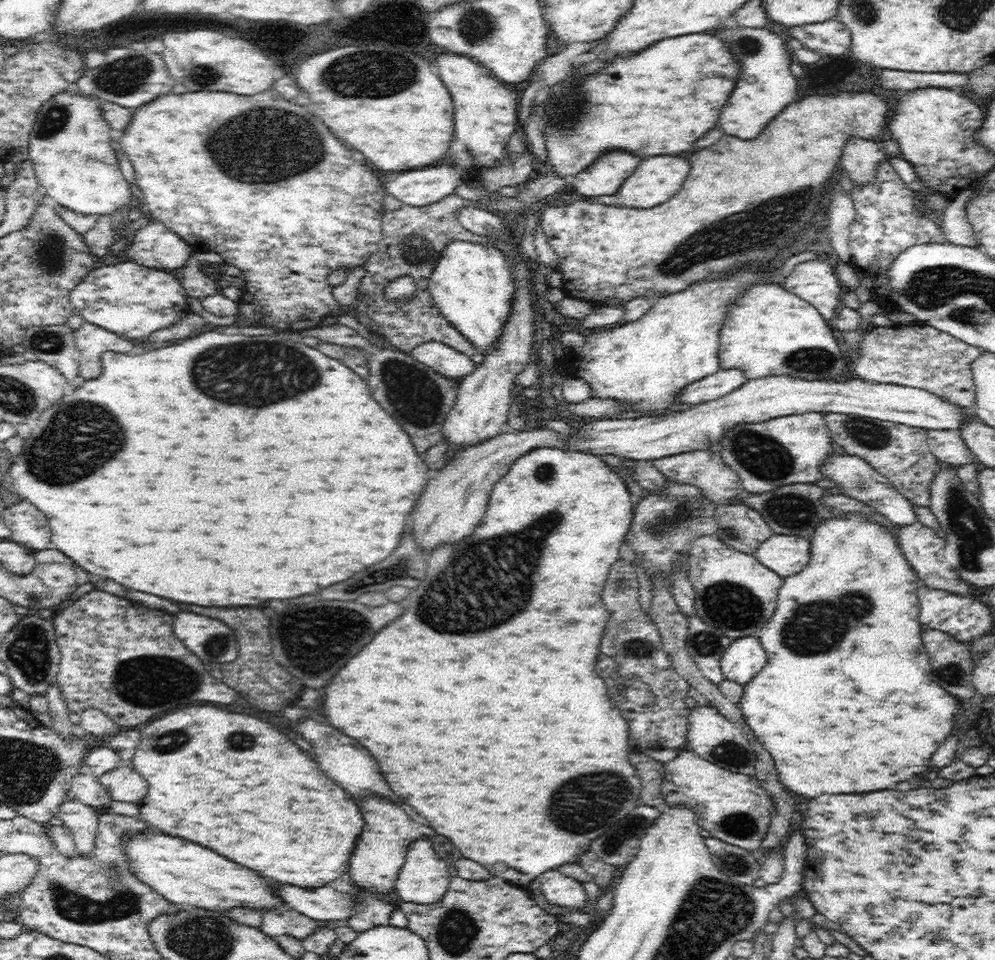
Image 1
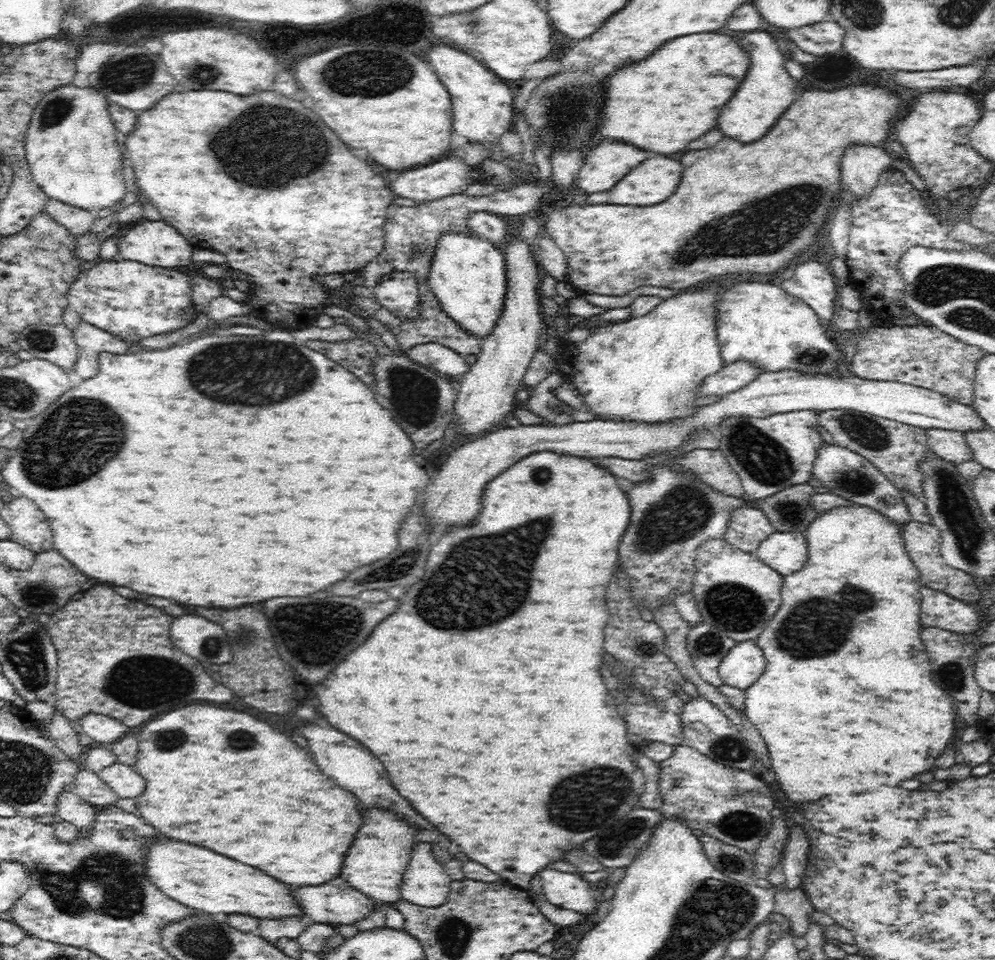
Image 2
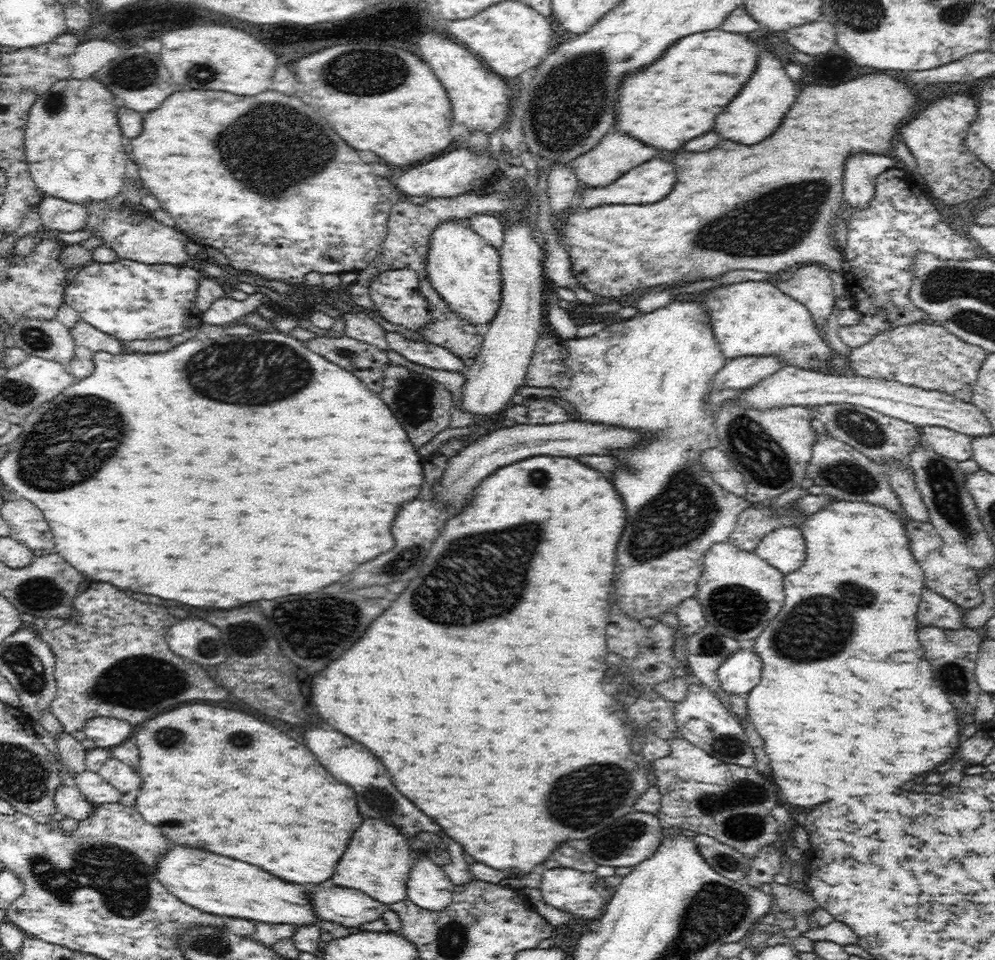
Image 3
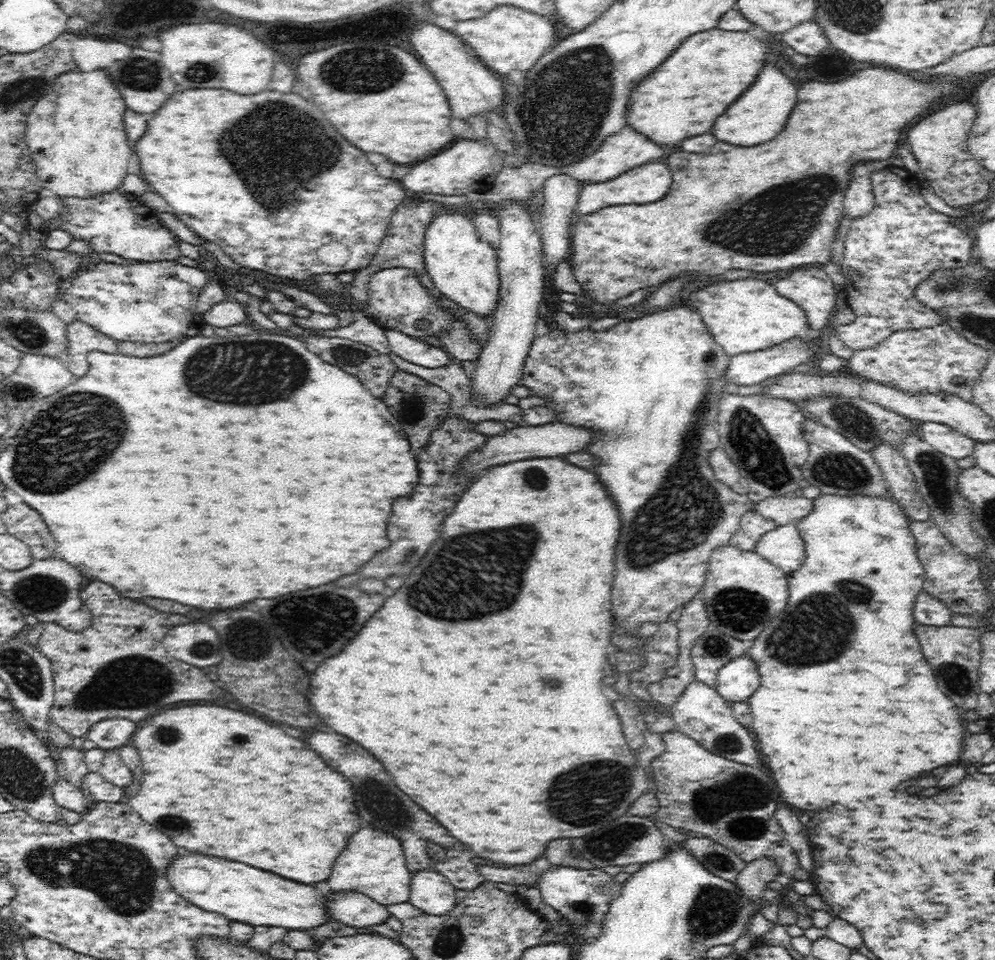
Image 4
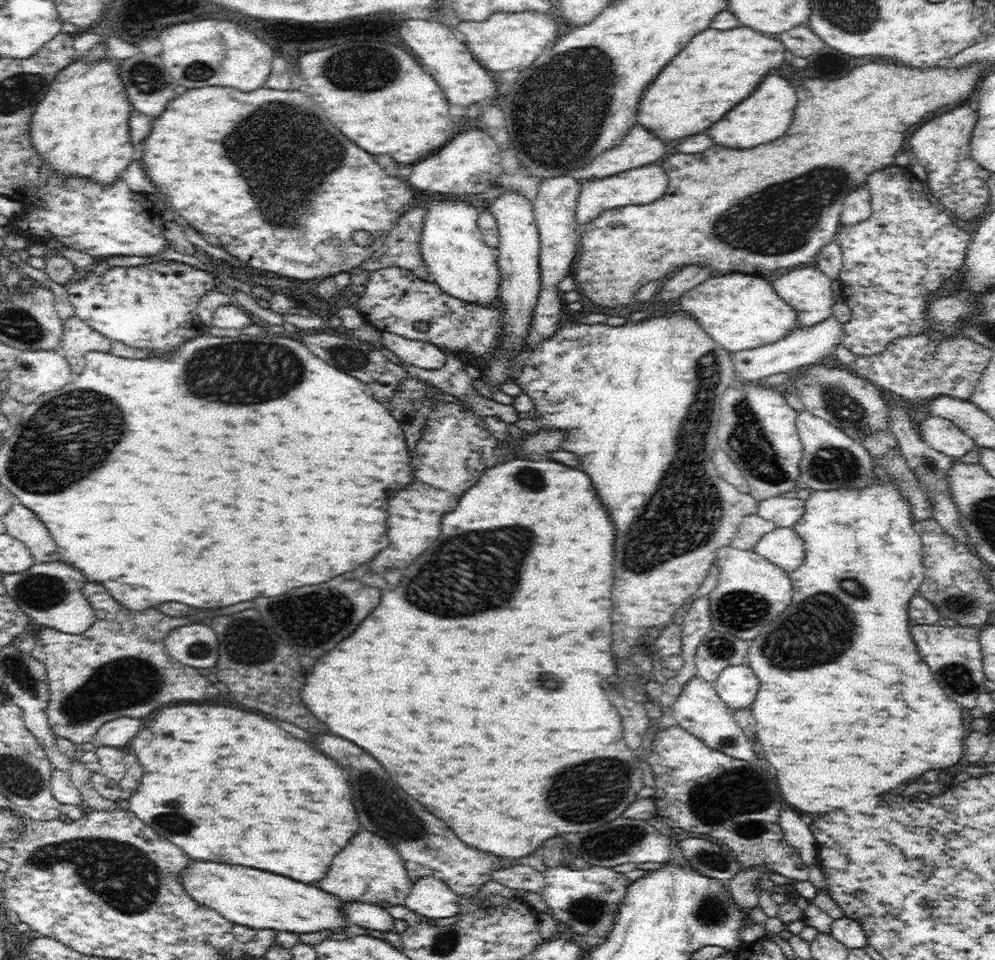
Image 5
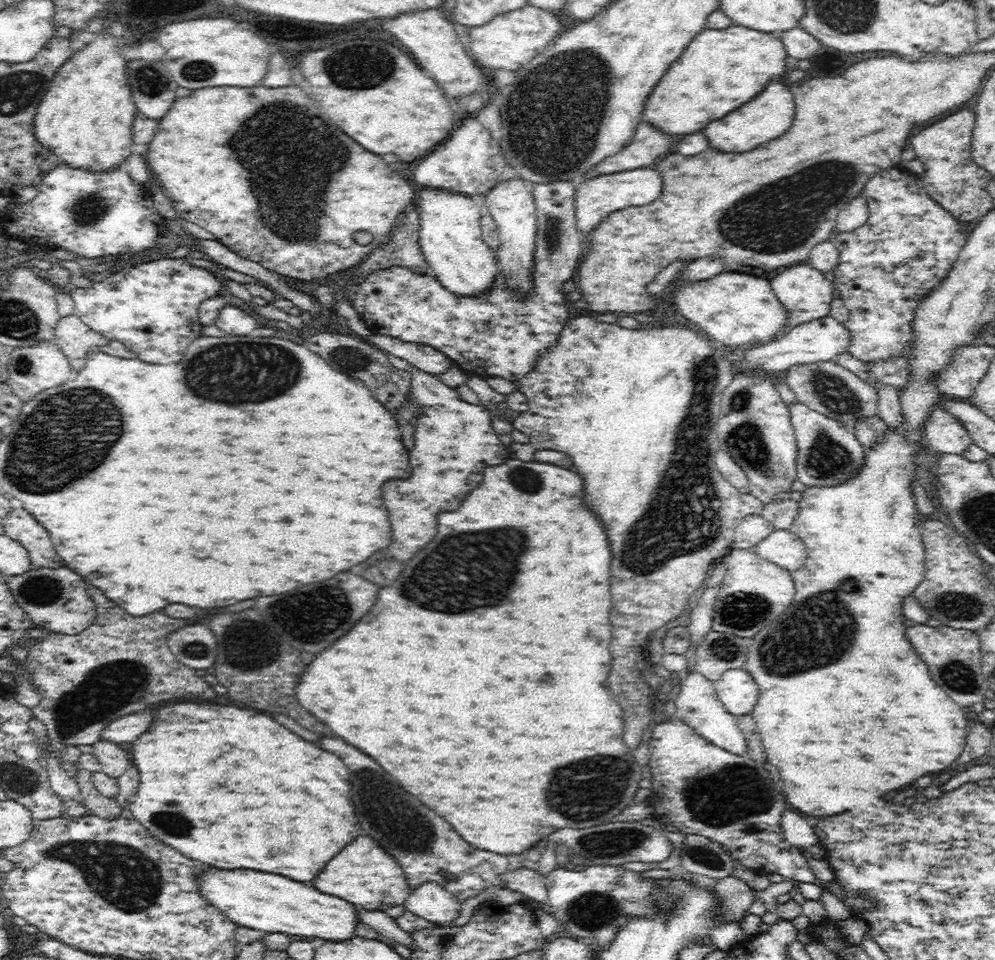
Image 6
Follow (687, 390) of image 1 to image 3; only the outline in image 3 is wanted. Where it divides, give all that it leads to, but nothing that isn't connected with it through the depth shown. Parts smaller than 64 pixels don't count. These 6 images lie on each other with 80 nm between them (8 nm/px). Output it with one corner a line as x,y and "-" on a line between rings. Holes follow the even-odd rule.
738,356
727,363
714,376
714,391
726,388
745,389
753,387
759,380
773,375
784,365
777,356

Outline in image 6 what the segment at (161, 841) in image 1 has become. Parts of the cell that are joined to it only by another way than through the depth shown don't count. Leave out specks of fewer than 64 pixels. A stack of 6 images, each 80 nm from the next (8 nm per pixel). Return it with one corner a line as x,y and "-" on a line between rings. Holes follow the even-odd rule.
208,868
198,876
198,891
236,925
265,933
298,934
315,943
322,942
316,938
348,942
358,923
358,912
350,902
338,896
326,896
314,886
300,884
286,876
274,876
270,872
250,872
244,868
228,872
220,868

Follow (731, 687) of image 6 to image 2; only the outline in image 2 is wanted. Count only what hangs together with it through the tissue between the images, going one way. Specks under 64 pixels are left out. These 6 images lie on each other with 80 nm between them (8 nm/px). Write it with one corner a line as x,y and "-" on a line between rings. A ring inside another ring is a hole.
754,640
736,643
719,664
719,675
723,684
746,690
759,680
764,672
764,651

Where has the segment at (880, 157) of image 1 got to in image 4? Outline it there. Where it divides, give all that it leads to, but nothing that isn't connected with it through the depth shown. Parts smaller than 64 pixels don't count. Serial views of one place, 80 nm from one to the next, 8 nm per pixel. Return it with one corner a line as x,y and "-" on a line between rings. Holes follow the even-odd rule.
892,156
888,160
870,161
866,164
858,162
854,166
854,172
852,172
849,186
842,200
843,214
845,216
854,220
871,213
875,206
875,198
870,174
874,170
890,167
892,162
902,164
900,158
898,160
894,160
894,158
898,158
898,156

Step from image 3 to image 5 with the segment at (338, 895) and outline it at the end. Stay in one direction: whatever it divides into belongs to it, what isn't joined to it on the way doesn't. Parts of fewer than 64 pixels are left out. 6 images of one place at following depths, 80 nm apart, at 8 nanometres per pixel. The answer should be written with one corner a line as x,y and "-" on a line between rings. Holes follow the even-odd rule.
346,902
342,908
348,922
365,929
390,931
394,928
394,918
387,912
386,907
366,902

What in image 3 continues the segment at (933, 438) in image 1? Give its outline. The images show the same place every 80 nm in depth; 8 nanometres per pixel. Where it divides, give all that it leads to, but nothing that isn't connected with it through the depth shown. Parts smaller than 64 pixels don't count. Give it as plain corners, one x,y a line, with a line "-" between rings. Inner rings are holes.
936,426
922,427
920,432
921,445
931,447
932,451
956,460
958,463
971,460
973,452
970,436

